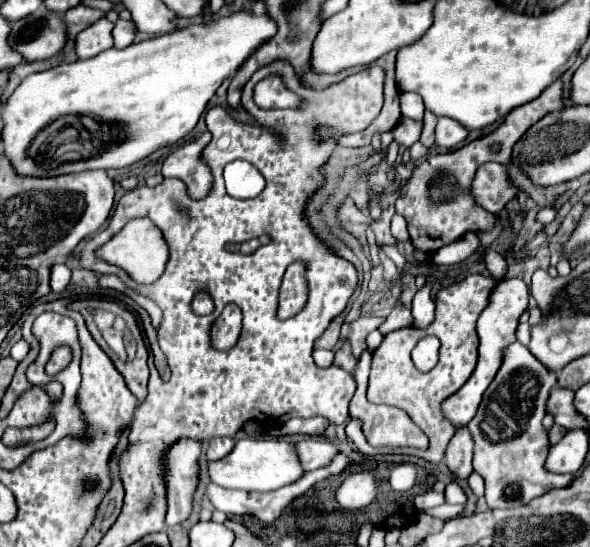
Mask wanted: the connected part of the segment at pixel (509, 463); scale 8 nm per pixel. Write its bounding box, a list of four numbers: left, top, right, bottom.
[468,343,572,509]

